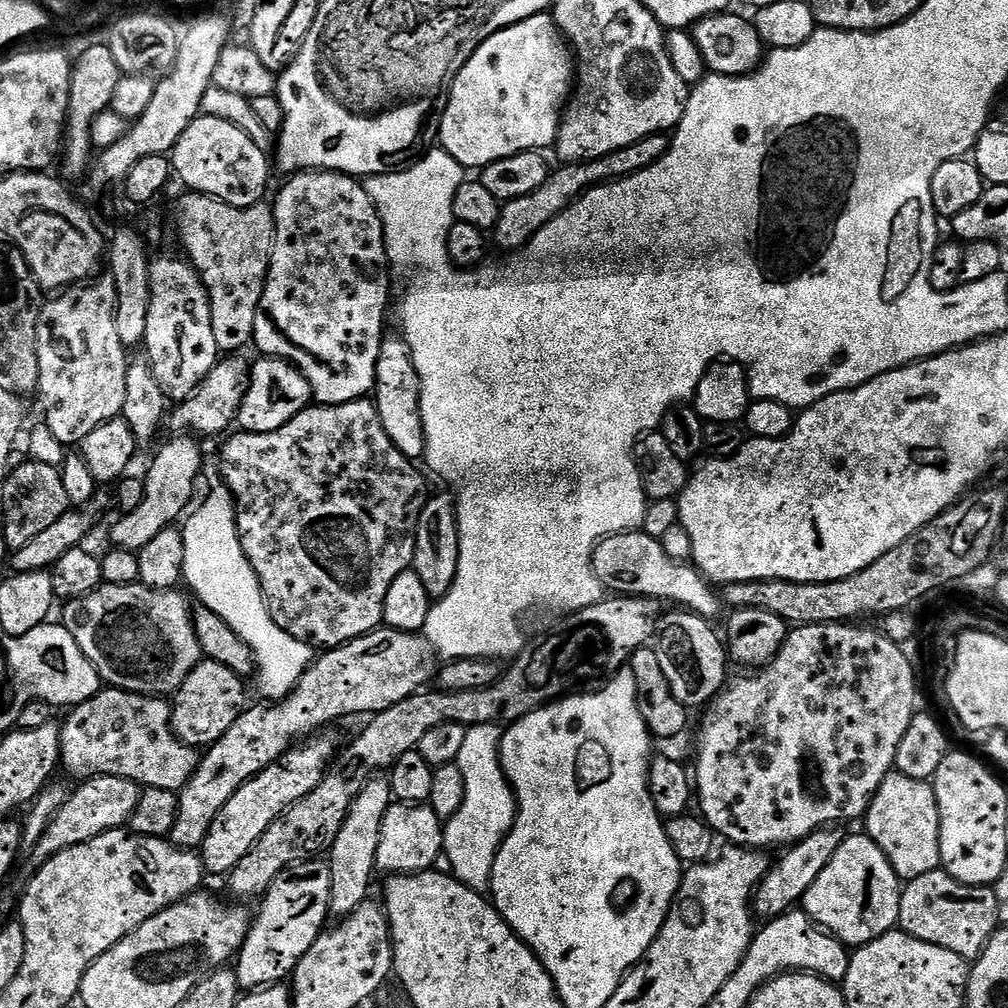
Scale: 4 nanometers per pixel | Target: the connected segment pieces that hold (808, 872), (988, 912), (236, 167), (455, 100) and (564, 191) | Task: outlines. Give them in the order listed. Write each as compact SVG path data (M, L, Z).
M836 826L819 828L814 834L807 836L805 840L789 847L783 853L780 861L773 863L768 869L767 876L760 881L759 888L754 893L754 912L761 921L773 920L775 916L781 916L793 911L803 901L806 890L814 886L818 874L830 866L830 858L838 854L838 846L844 841L845 833Z
M943 870L922 874L922 878L914 878L903 885L898 928L908 936L918 938L922 942L930 942L934 946L942 946L942 950L950 950L964 960L972 962L984 953L990 938L1000 927L998 898L991 887L975 888L973 884L963 884Z
M203 114L197 116L195 122L182 134L182 138L178 138L175 148L170 153L170 159L173 173L193 193L212 196L215 200L221 200L235 208L249 208L265 199L264 191L268 188L269 153L258 150L258 146L254 146L254 142L246 133L222 118L210 118Z
M532 16L529 20L495 32L462 66L454 78L448 95L448 105L440 120L438 140L443 151L460 163L461 169L483 170L488 164L510 158L519 152L548 150L555 145L562 113L574 88L574 56L553 17Z
M664 134L647 136L638 142L622 150L611 152L598 160L585 160L582 164L564 164L560 169L549 171L546 182L538 186L531 194L524 194L522 198L514 198L507 201L500 209L500 217L494 229L494 244L500 248L505 248L505 253L515 254L531 242L534 234L542 230L544 224L550 223L558 214L562 214L568 209L568 205L573 200L580 199L589 188L609 183L613 180L625 180L627 176L638 174L646 170L654 162L668 153L669 137Z

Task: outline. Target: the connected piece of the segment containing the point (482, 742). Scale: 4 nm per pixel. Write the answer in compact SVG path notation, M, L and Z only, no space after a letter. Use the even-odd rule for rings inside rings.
M473 724L465 731L456 765L462 770L462 778L466 778L466 798L462 802L462 810L444 824L443 855L446 860L448 856L447 867L451 875L481 894L492 887L498 850L504 844L517 814L516 794L508 783L504 767L500 765L501 735L499 724Z

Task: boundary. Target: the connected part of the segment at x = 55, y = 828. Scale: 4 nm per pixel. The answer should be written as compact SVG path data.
M93 776L81 784L84 785L69 795L68 800L58 810L58 814L54 814L50 826L44 831L35 848L31 849L33 865L45 864L51 856L70 846L88 844L103 832L123 829L131 821L140 801L141 785L117 776Z

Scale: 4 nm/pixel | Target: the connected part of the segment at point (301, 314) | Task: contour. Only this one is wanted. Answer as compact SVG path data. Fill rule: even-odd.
M305 170L293 175L284 184L284 189L276 196L276 237L272 243L272 261L268 267L268 278L264 282L264 293L260 299L260 313L254 318L252 344L260 351L259 355L274 360L284 360L292 364L310 382L317 405L345 404L351 400L363 400L375 389L376 367L380 347L386 339L384 315L388 312L388 291L392 288L392 276L388 262L388 248L384 244L384 227L378 210L359 179L346 176L342 172Z

